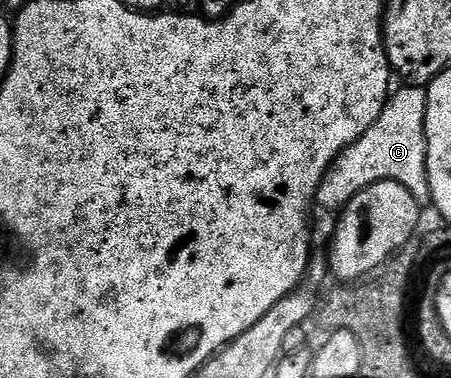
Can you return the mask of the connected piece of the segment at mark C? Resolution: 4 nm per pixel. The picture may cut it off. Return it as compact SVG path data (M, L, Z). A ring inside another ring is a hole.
M400 87L400 89L391 94L388 102L384 105L382 115L378 115L378 119L374 123L374 127L370 127L370 131L366 131L366 135L362 135L362 139L355 141L350 147L346 147L339 155L338 159L334 159L334 163L326 171L326 175L320 184L320 190L316 193L315 204L320 205L324 209L343 210L345 205L350 203L350 199L354 199L354 195L361 193L366 187L370 187L379 181L393 181L402 187L406 187L406 191L410 191L410 195L414 195L414 199L422 207L432 205L432 196L430 195L430 179L428 178L428 168L426 167L426 95L427 88L424 87Z

